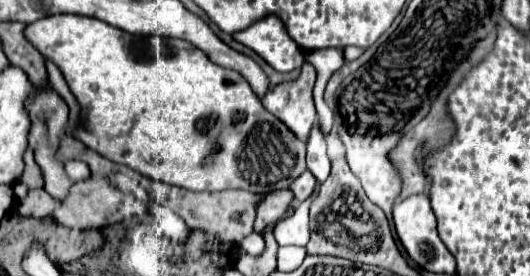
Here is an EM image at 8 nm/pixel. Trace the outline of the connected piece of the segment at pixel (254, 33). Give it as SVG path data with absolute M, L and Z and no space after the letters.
M263 17L233 37L253 49L277 71L293 71L301 67L301 47L289 39L287 29L279 23L279 17Z

